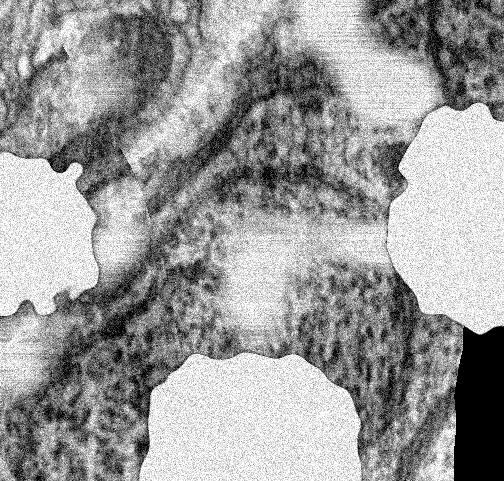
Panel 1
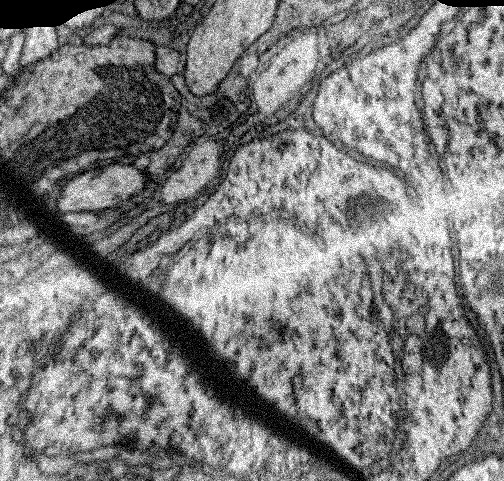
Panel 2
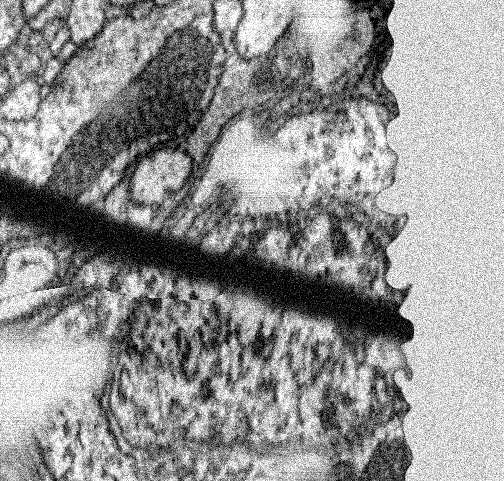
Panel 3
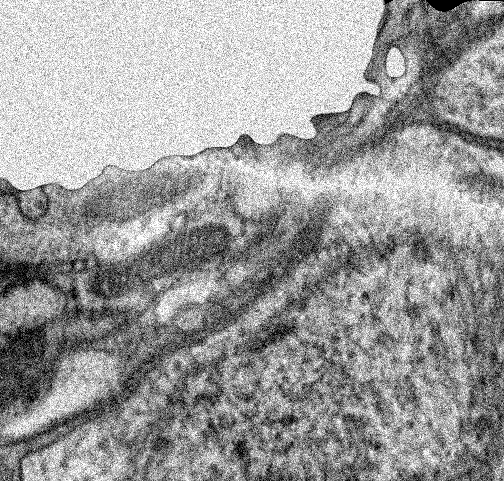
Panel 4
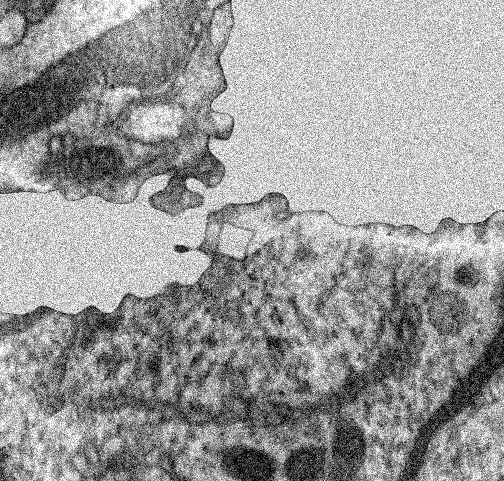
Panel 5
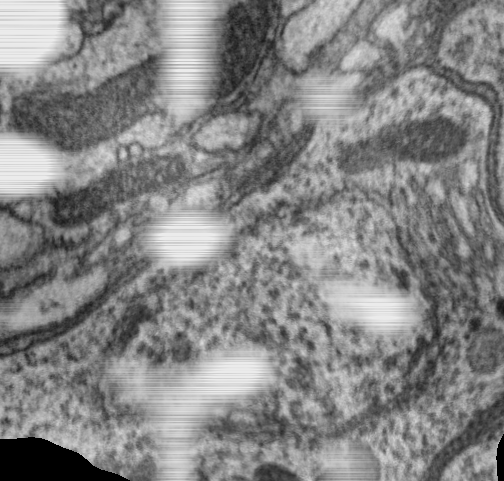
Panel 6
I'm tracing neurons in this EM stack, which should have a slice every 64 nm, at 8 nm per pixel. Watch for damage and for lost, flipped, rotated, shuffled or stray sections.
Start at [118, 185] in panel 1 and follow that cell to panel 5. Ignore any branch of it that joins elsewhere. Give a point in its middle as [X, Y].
[157, 122]

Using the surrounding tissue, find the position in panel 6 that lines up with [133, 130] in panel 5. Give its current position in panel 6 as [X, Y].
[196, 139]

